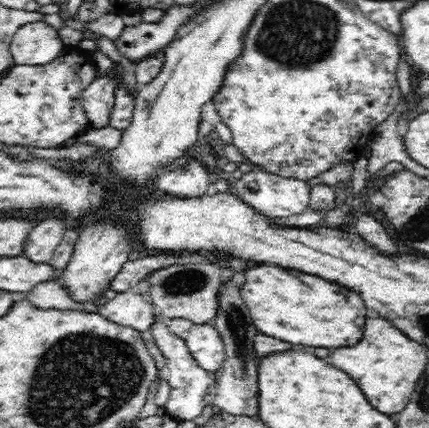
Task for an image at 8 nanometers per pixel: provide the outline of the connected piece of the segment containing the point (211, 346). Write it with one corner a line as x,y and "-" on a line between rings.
212,323
193,324
185,341
188,353
203,370
213,373
224,364
226,349

